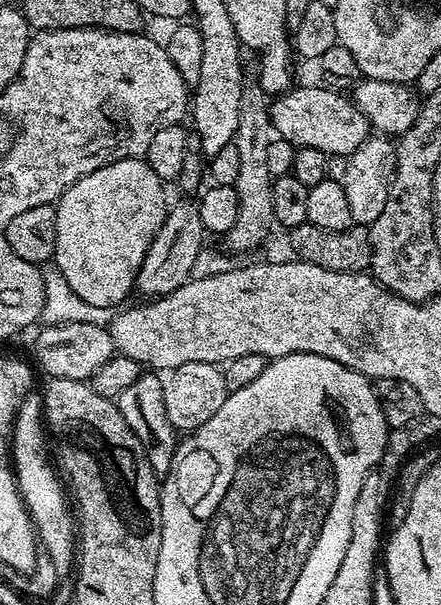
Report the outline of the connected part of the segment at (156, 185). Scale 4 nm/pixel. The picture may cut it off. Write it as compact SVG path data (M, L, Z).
M138 158L107 163L104 167L94 169L94 173L74 181L74 185L64 190L55 204L58 237L54 265L60 270L62 277L66 277L66 285L70 285L70 289L74 289L74 293L78 293L82 301L116 309L125 302L123 299L128 294L133 294L138 269L158 229L162 229L166 210L164 187L158 173L154 173L154 169L150 169L143 158Z

